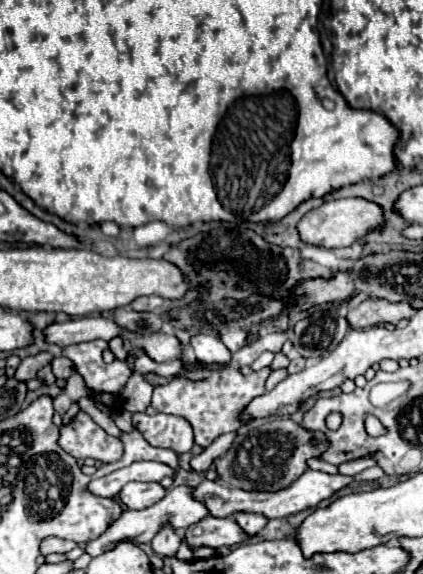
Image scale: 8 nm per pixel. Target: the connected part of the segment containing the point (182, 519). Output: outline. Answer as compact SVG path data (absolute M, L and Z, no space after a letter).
M171 487L167 491L167 495L159 503L155 503L153 507L149 507L149 509L143 509L143 511L129 511L129 509L125 509L121 513L121 517L117 517L113 521L113 525L109 525L109 529L103 535L99 535L97 539L87 541L85 553L89 553L91 557L97 557L97 555L103 555L103 553L115 549L121 541L129 541L129 543L135 543L135 545L139 545L139 543L151 543L153 537L161 531L161 527L165 527L165 523L171 525L175 531L187 529L189 525L193 525L199 519L203 519L203 517L209 515L206 507L203 507L199 501L191 499L191 491L193 489L189 489L189 487Z

